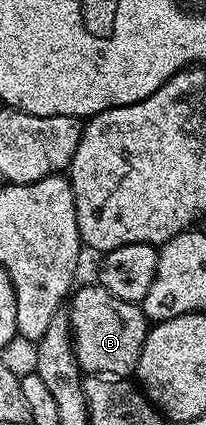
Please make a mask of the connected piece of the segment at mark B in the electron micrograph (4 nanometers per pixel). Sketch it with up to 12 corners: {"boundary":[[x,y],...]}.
{"boundary":[[100,283],[68,298],[82,372],[136,372],[151,328]]}

